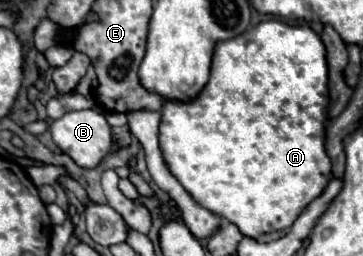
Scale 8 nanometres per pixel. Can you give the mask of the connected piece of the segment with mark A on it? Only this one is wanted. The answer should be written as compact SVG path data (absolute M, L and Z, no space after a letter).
M266 20L258 26L246 30L244 34L216 42L214 58L212 58L212 72L210 80L202 88L202 92L194 100L166 100L162 104L162 120L158 126L158 142L162 150L162 160L166 168L176 176L176 180L184 186L184 190L194 198L196 204L202 208L226 218L228 222L236 224L244 236L258 238L266 232L276 232L290 228L294 220L304 212L304 208L322 194L326 184L330 182L330 158L324 152L324 126L326 126L326 108L328 108L328 68L326 68L326 48L318 34L310 26L290 26L278 20Z

